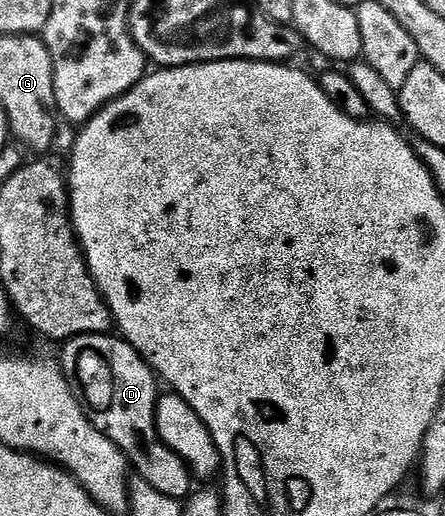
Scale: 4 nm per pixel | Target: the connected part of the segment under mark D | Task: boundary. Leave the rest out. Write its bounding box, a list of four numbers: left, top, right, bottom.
[61,334,196,500]

